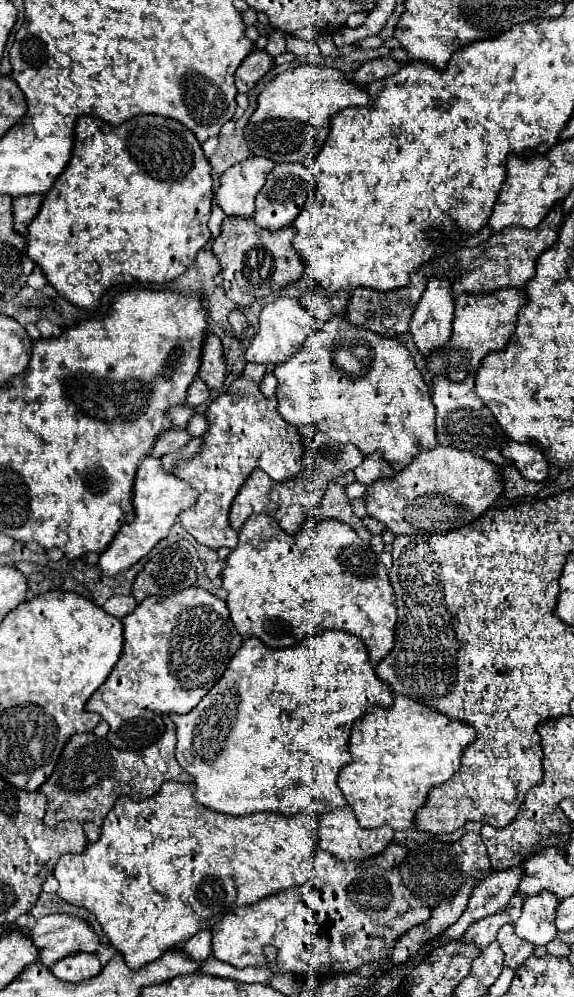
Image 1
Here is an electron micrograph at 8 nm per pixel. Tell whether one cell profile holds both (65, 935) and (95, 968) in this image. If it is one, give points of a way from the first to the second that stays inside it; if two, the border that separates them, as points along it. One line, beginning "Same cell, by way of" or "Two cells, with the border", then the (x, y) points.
Two cells, with the border (51, 968), (57, 962), (60, 962), (63, 958), (69, 956), (76, 956), (78, 953), (95, 954)

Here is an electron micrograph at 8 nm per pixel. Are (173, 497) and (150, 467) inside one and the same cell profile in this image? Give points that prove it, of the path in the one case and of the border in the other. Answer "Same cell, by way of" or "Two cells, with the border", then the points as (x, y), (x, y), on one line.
Same cell, by way of (173, 490), (158, 483)

